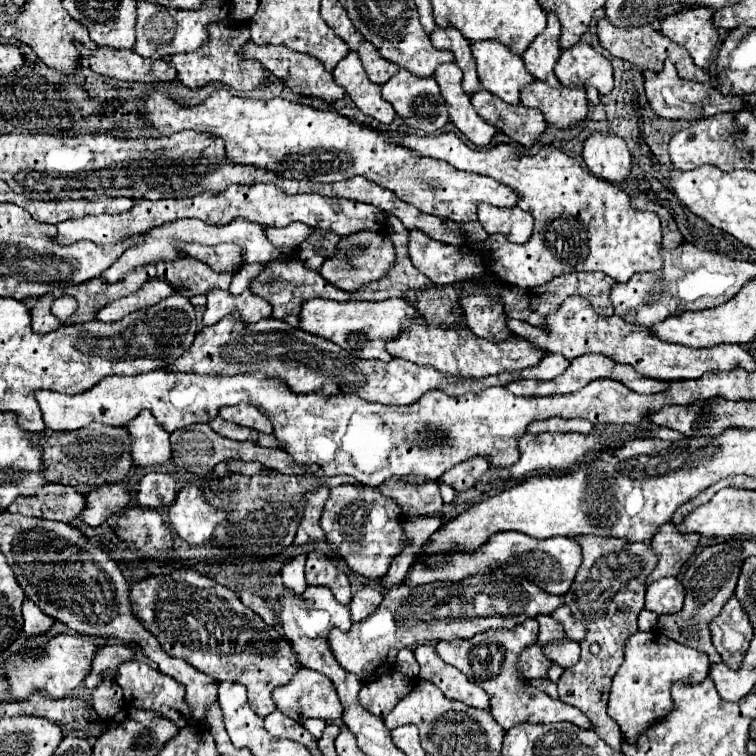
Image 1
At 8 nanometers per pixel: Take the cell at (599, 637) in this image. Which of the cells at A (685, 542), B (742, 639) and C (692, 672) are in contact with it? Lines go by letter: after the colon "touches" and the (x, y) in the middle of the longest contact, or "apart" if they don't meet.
A: touches (656, 561)
B: apart
C: touches (610, 686)

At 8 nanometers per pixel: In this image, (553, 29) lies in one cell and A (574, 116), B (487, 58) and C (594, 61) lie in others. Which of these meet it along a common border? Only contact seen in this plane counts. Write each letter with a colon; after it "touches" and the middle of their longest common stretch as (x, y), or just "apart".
A: touches (546, 83)
B: touches (526, 69)
C: touches (554, 67)

